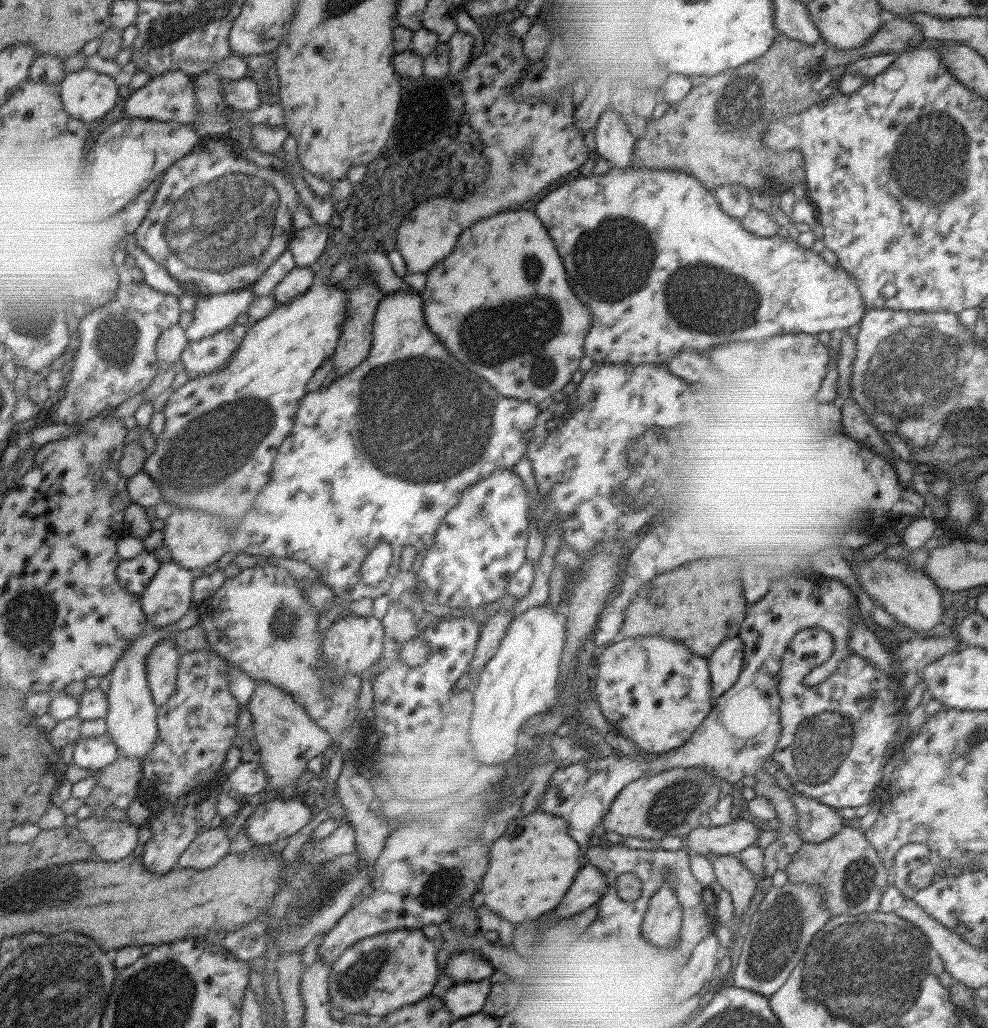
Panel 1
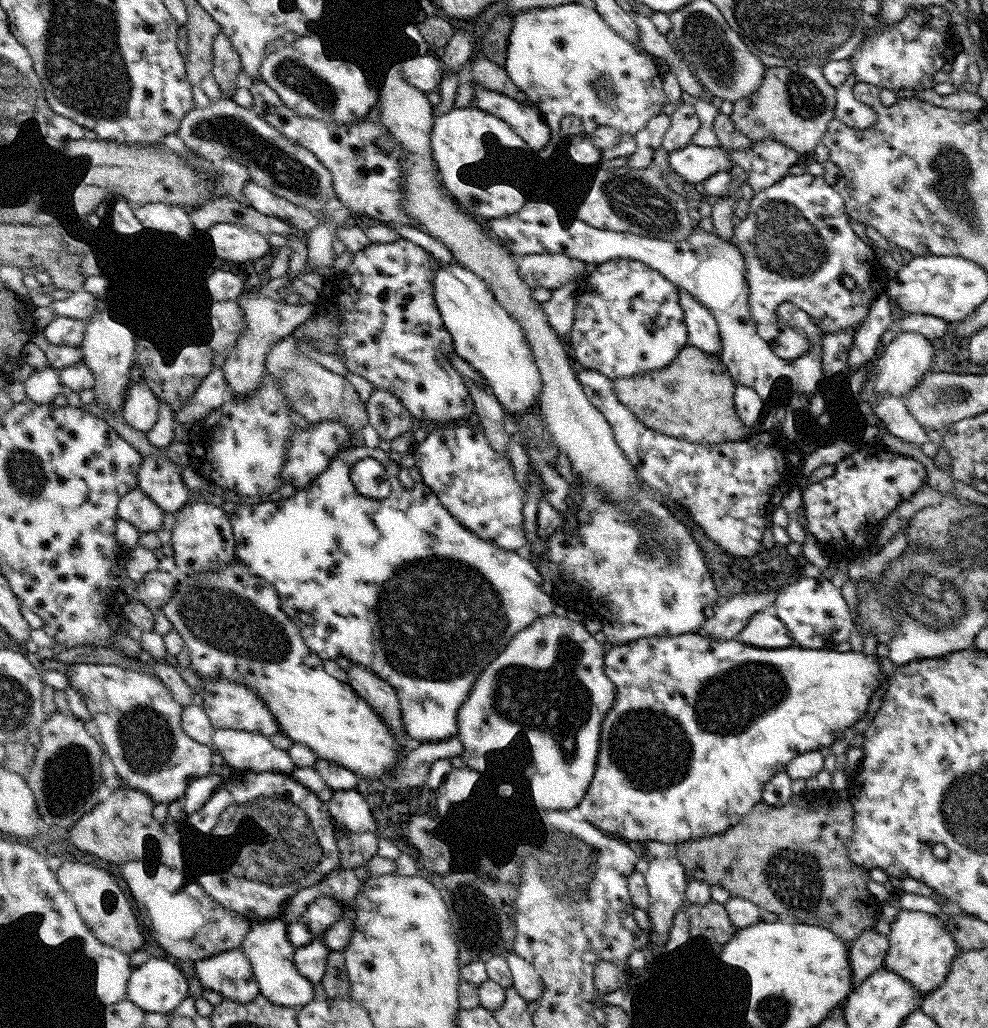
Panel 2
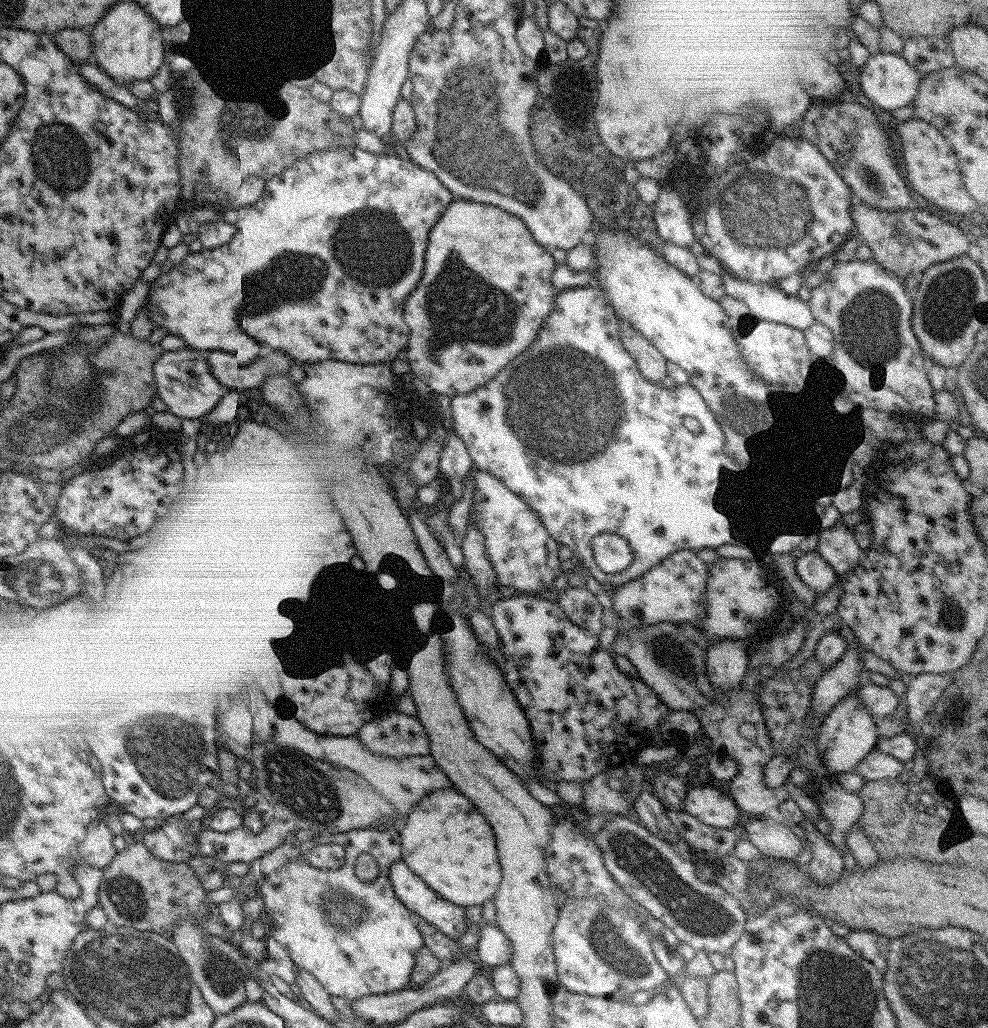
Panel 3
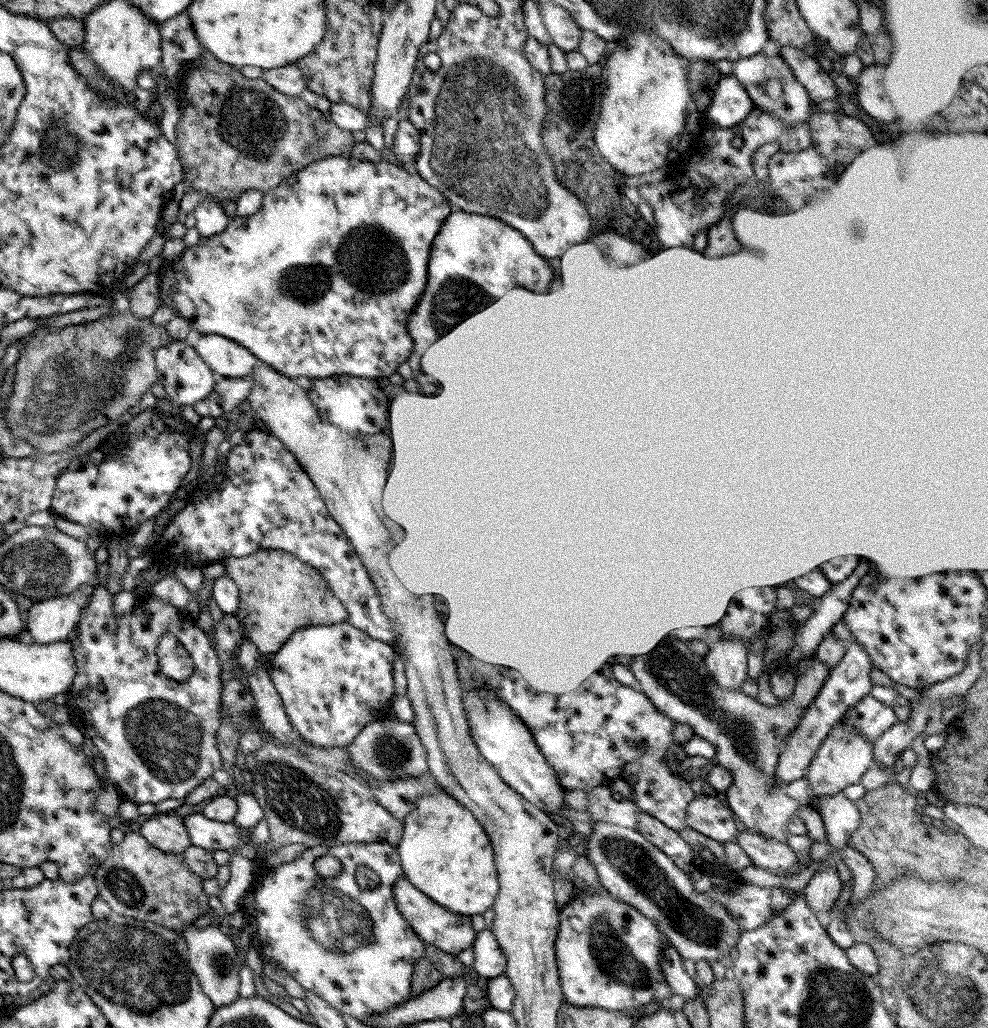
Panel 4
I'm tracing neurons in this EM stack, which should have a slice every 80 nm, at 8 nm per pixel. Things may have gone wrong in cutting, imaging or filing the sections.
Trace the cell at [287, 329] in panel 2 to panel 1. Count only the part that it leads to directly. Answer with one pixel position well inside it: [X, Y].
[285, 736]

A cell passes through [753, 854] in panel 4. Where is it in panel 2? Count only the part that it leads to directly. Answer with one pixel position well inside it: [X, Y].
[165, 221]

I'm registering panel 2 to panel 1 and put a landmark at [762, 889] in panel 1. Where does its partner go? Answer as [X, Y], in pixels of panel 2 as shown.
[708, 105]

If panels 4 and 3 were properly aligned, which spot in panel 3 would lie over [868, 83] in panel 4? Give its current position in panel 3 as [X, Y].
[868, 71]

